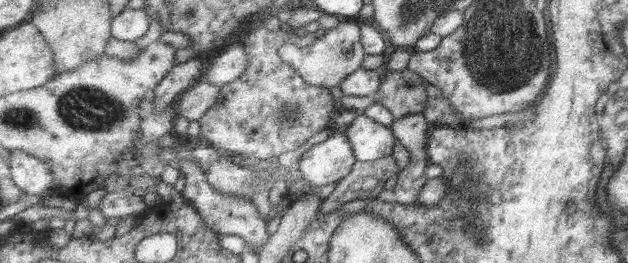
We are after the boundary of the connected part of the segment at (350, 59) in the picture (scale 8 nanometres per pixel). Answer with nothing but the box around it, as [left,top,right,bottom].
[280,22,365,88]

